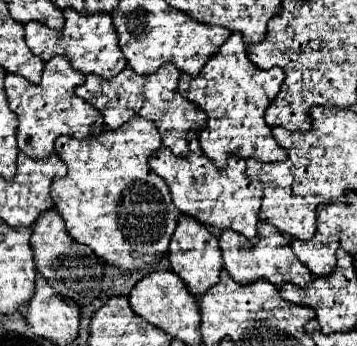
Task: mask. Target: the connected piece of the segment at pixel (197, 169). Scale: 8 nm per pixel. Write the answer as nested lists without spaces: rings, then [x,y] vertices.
[[[161,147],[149,157],[149,167],[161,175],[169,189],[175,207],[201,221],[203,225],[215,225],[219,229],[233,229],[247,239],[257,237],[259,223],[259,207],[261,207],[261,183],[251,181],[245,175],[245,159],[239,155],[231,155],[227,159],[225,169],[217,169],[215,163],[203,151],[189,151],[185,157],[177,157],[171,149]]]

